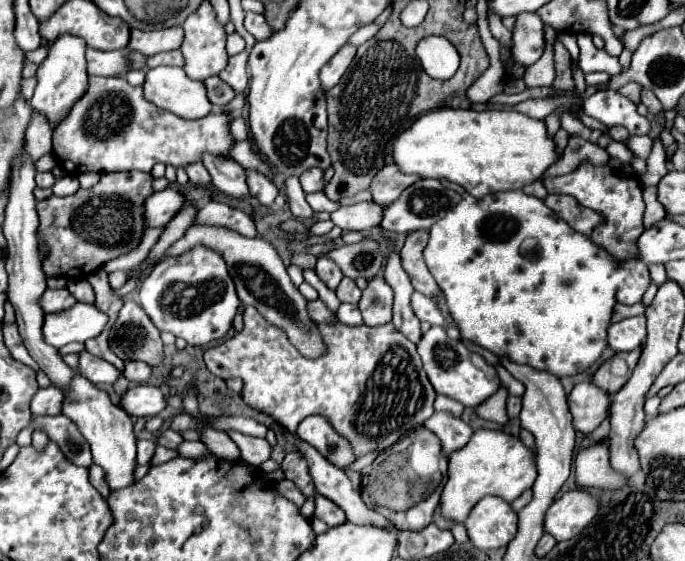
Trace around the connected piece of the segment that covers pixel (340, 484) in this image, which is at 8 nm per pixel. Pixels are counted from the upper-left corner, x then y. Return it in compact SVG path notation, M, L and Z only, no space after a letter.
M297 439L297 447L307 457L309 473L315 481L317 493L331 499L333 503L337 503L345 511L347 521L351 521L355 525L375 525L381 529L391 527L391 523L387 523L387 519L381 513L375 513L373 509L369 509L363 503L363 499L359 497L359 493L353 491L351 481L345 471L331 465L325 457L319 455L319 451L315 451L305 441Z

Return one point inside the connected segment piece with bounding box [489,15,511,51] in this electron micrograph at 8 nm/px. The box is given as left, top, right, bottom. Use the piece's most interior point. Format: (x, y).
(500, 32)

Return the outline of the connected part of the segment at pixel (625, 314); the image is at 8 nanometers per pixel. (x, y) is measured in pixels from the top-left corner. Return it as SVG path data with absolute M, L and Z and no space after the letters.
M617 303L613 311L611 323L616 323L625 318L642 315L644 313L645 313L645 307L642 303L637 303L632 306Z

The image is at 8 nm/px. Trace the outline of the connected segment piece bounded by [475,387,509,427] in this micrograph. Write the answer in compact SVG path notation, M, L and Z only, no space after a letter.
M499 389L493 397L489 397L483 405L479 405L475 411L479 417L487 419L487 421L493 421L493 423L499 423L501 427L509 423L509 417L507 417L507 411L505 411L505 401L507 401L507 389Z

